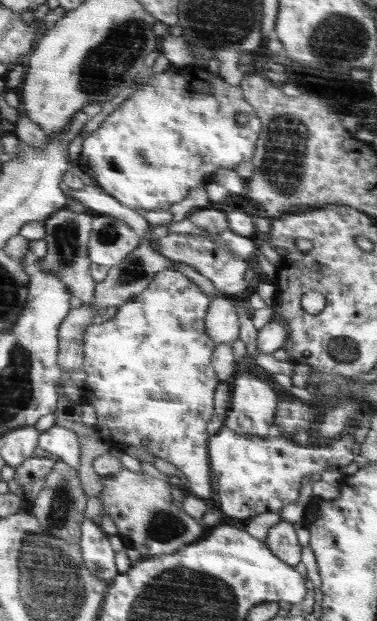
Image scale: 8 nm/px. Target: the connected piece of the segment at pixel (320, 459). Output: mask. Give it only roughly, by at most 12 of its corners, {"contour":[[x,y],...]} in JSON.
{"contour":[[351,433],[325,447],[210,439],[223,514],[248,520],[301,495],[301,479],[361,453]]}

